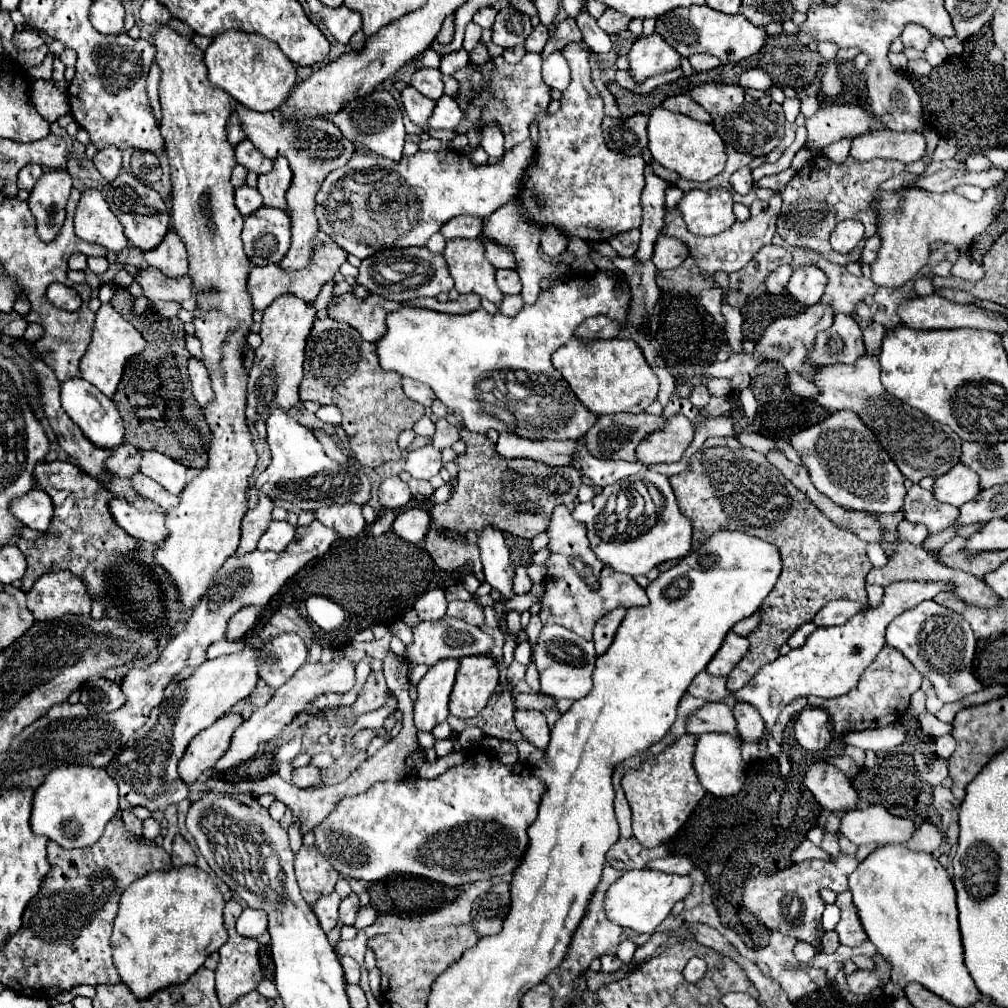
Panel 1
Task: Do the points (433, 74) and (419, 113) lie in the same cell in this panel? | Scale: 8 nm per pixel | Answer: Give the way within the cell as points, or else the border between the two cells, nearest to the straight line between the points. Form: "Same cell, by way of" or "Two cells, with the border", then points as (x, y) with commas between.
Two cells, with the border (409, 84), (412, 87), (415, 87), (415, 90), (418, 90), (419, 94), (425, 95), (428, 99), (433, 99), (436, 102)

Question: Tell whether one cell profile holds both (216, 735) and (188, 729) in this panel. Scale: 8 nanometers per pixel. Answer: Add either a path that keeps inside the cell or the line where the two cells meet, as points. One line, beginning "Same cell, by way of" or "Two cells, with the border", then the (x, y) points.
Two cells, with the border (189, 786), (180, 777), (178, 765), (190, 741), (196, 735), (199, 735), (200, 731), (211, 727), (226, 713), (231, 712)

